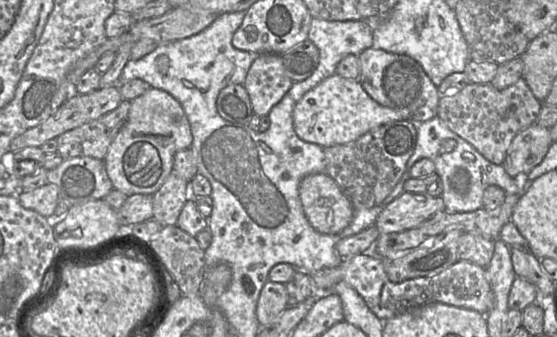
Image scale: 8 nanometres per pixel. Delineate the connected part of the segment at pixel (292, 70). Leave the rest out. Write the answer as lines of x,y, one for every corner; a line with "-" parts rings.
309,39
282,54
286,74
293,82
310,77
319,63
320,52

